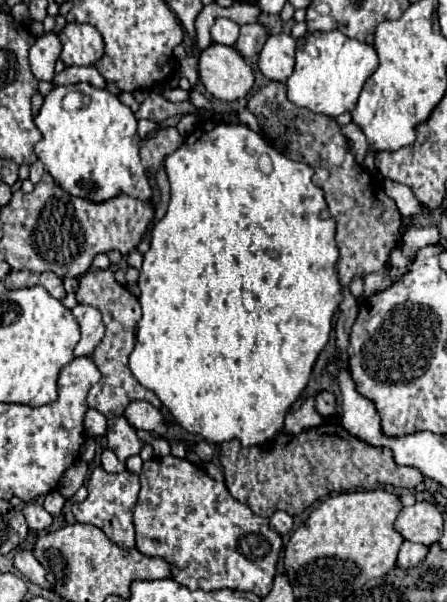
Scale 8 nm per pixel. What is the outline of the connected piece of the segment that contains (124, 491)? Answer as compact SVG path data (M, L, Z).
M100 466L94 468L90 480L88 480L88 498L84 502L74 502L72 512L78 522L90 524L100 528L108 540L112 540L116 546L132 550L134 548L134 504L138 500L140 484L138 484L138 474L132 472L120 472L120 474L108 474Z

